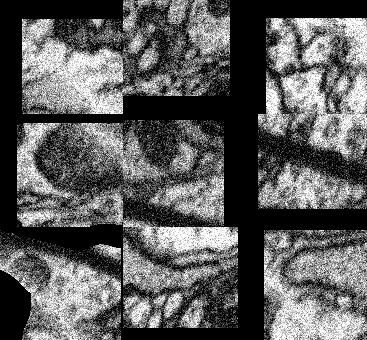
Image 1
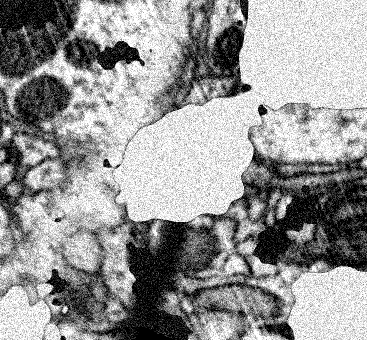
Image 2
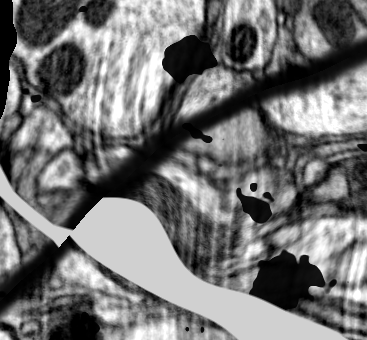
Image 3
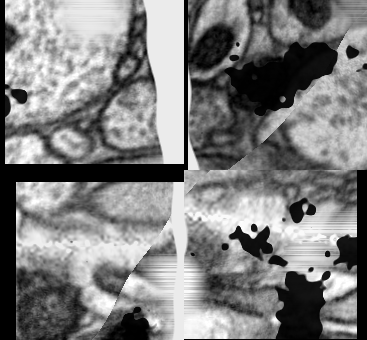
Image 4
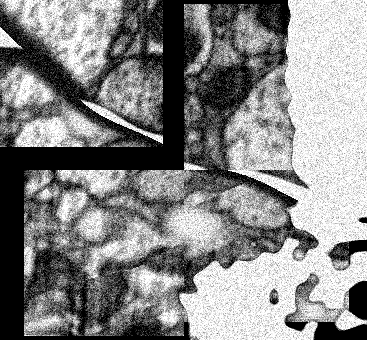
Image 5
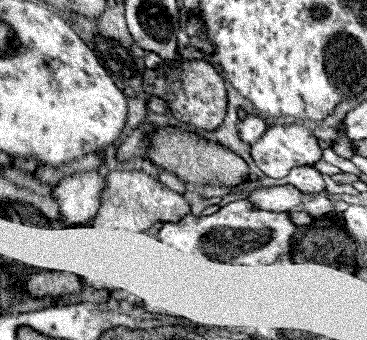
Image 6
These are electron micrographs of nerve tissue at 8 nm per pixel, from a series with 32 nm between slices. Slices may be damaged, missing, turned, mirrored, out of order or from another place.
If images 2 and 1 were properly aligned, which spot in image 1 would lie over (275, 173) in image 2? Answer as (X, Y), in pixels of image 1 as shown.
(161, 269)

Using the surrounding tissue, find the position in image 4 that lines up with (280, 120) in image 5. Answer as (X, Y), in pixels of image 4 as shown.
(343, 96)

